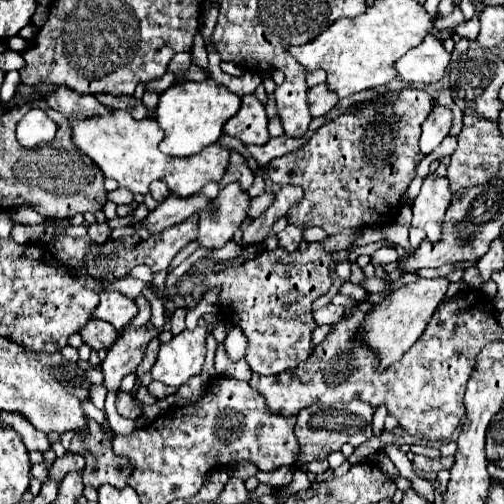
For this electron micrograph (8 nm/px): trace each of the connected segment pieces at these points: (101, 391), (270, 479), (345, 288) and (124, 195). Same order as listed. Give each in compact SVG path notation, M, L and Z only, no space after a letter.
M91 384L89 387L92 402L99 409L104 411L104 403L107 395L107 390L102 385Z
M291 465L291 467L279 467L279 469L271 471L271 473L263 473L261 471L259 477L261 477L261 483L269 483L273 487L281 487L285 483L291 483L293 473L295 473L295 467Z
M351 281L343 283L341 289L339 289L339 295L347 295L347 297L353 297L353 299L363 299L367 295L365 289L361 289L359 285L353 285Z
M115 189L115 191L107 193L107 201L113 201L117 205L127 205L127 203L131 203L133 200L133 193L129 193L127 189Z

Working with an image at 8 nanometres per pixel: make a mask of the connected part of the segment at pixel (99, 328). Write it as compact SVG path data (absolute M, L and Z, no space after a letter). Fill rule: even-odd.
M89 319L89 323L79 331L83 341L91 347L91 349L101 349L101 347L109 347L113 345L117 331L113 329L113 325L109 325L107 321L101 319Z

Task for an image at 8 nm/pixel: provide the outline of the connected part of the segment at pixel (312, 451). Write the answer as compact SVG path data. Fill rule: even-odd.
M353 399L349 403L335 403L331 407L311 405L311 407L301 409L301 413L297 415L297 427L295 427L297 441L301 445L299 461L325 459L329 453L339 451L343 443L353 443L353 447L359 447L373 435L371 421L373 421L373 407L359 399ZM355 419L359 425L355 425Z

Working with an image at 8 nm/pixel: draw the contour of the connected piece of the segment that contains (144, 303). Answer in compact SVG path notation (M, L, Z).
M139 295L135 299L135 303L139 307L139 313L137 313L137 317L133 317L133 321L127 327L141 327L141 325L149 323L149 319L151 319L151 305L149 305L149 301L143 295Z

